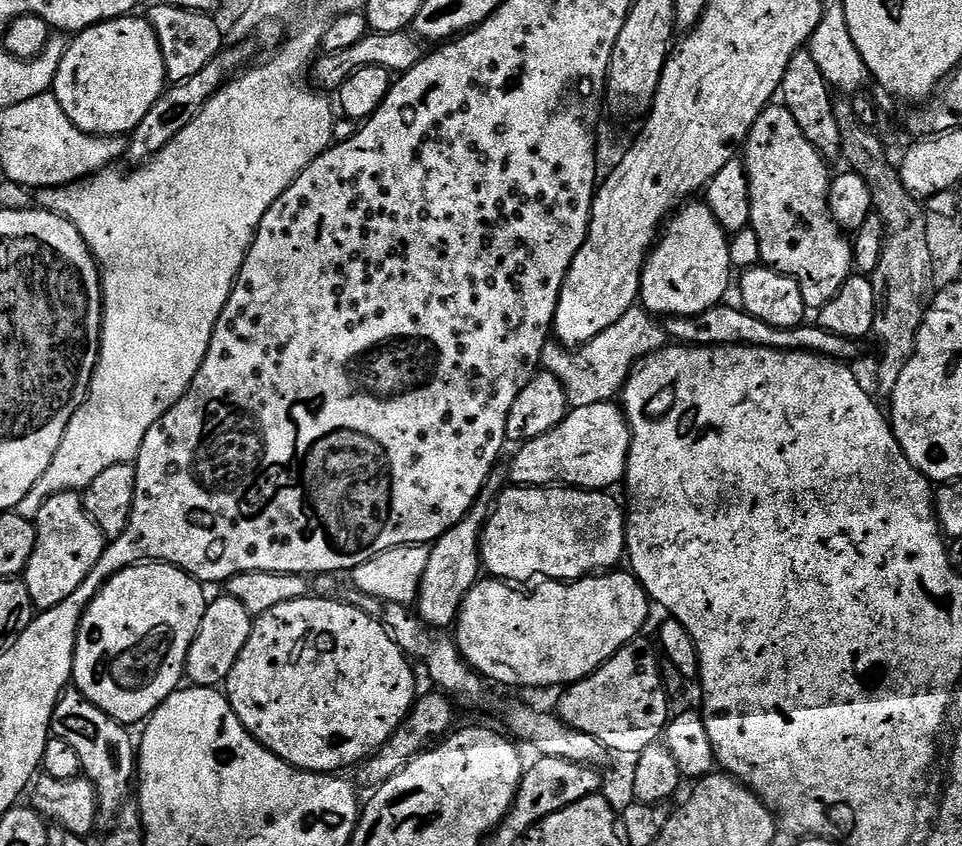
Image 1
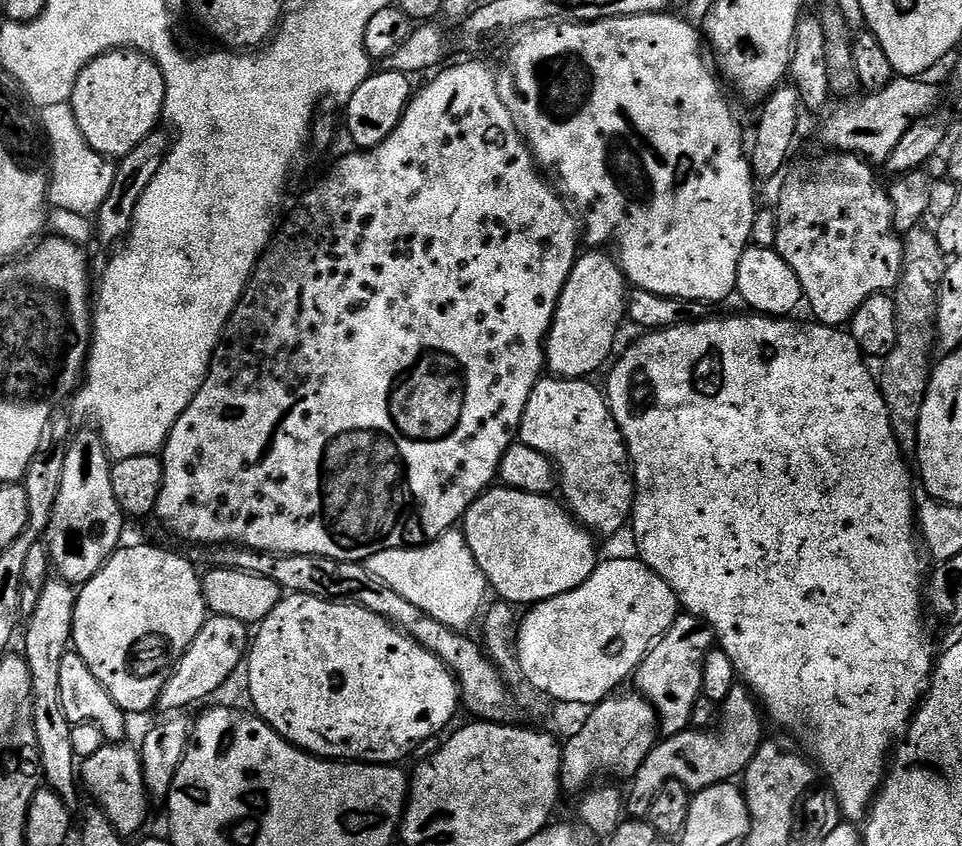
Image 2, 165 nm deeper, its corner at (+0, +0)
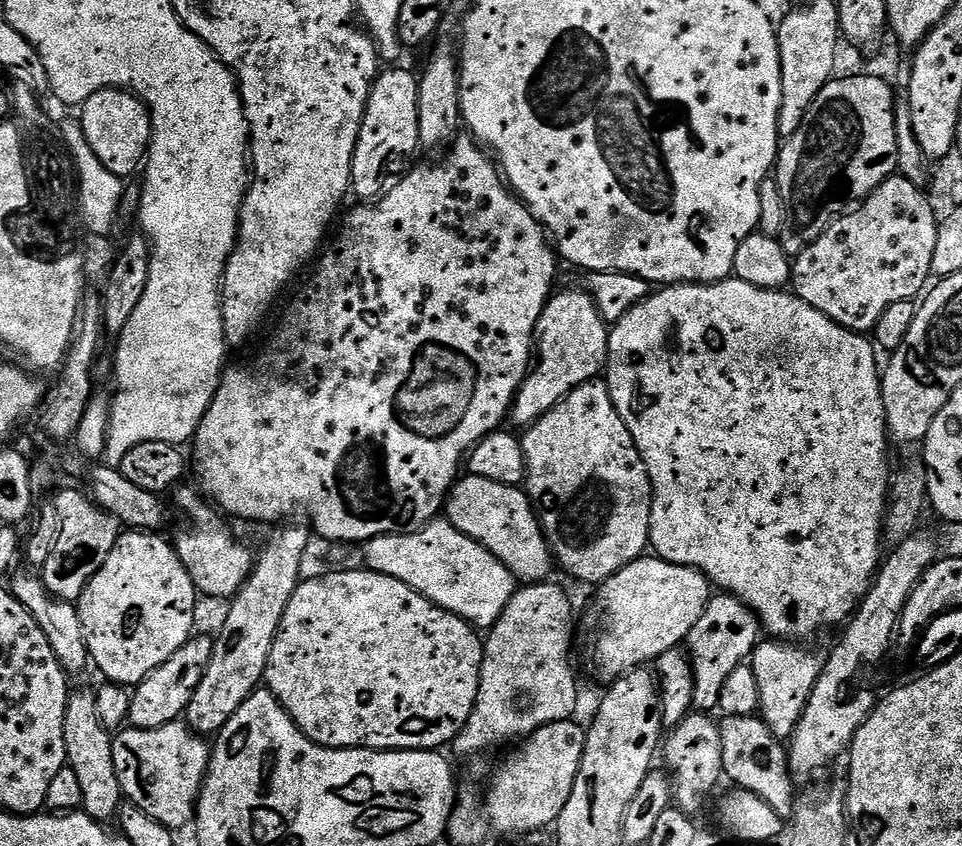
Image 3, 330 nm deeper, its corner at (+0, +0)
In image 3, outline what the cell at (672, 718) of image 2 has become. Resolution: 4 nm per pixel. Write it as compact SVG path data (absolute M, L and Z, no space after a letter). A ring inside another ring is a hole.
M716 594L709 600L702 618L694 622L686 641L686 651L692 661L692 681L694 682L693 705L701 713L712 714L719 709L722 686L726 678L734 674L745 663L744 660L756 651L762 639L762 625L755 612L745 606L737 596Z

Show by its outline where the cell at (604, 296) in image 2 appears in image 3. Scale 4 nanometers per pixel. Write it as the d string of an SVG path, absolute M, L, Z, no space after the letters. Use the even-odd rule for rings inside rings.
M584 290L559 292L549 299L540 315L538 363L529 371L524 384L516 393L510 413L511 419L516 419L523 426L531 426L587 380L597 379L608 363L610 328L596 308L596 301Z

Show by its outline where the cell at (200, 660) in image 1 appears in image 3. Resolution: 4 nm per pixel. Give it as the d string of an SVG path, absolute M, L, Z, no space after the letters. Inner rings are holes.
M199 636L181 646L170 659L162 662L162 666L155 668L146 679L135 685L128 715L128 724L131 727L161 728L171 720L181 719L187 713L190 698L194 698L194 690L198 690L198 682L202 682L212 661L213 637Z

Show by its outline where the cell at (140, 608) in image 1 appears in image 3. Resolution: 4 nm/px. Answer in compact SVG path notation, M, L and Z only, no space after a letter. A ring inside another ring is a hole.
M139 530L121 531L118 542L114 546L114 550L110 550L110 558L106 558L106 562L94 575L92 581L85 586L84 593L81 594L78 601L78 611L80 613L80 621L84 627L84 633L88 639L88 655L93 665L100 667L100 672L104 675L105 681L119 684L121 686L135 686L140 681L147 678L152 671L158 666L162 666L162 662L166 662L170 657L180 649L181 646L187 644L193 639L194 631L192 627L196 624L196 600L198 601L198 593L194 582L190 578L190 574L186 570L186 566L180 561L180 556L176 553L175 547L171 543L164 541L165 537L160 534L150 532L141 532Z

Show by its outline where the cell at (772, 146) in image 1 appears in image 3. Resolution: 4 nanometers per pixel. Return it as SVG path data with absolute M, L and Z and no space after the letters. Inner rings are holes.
M897 174L882 182L882 186L859 201L858 206L835 220L811 246L803 248L800 255L795 257L790 281L795 295L814 306L814 310L826 314L826 318L835 324L861 334L871 333L878 318L882 318L882 314L886 314L894 302L916 300L925 291L932 276L934 248L940 237L938 216L936 220L931 202L920 192L923 191L917 185Z

